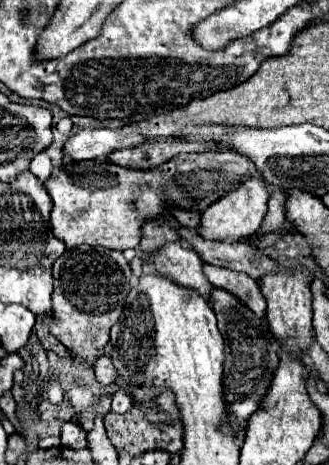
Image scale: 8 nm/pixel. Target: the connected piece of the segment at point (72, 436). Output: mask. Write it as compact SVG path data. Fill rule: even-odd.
M67 421L61 425L61 445L71 449L83 449L87 447L87 433L83 433L77 423Z

